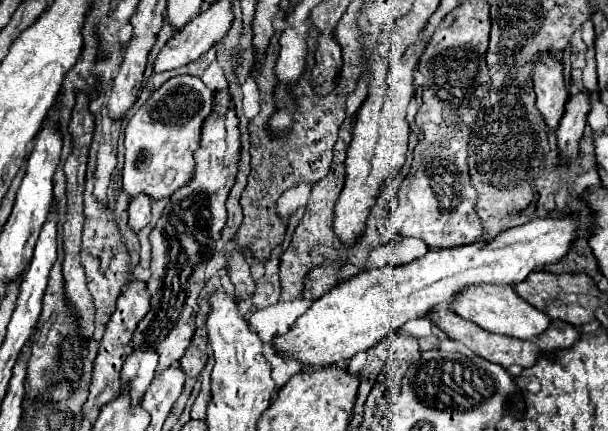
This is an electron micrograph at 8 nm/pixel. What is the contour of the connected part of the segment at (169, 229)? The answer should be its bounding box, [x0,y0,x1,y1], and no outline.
[130,90,240,376]

